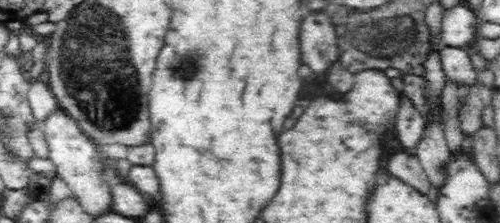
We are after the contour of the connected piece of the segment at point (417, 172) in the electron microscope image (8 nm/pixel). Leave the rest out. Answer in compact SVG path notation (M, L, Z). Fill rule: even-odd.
M400 149L399 152L394 153L390 157L388 169L392 175L396 175L398 179L412 185L414 189L418 189L424 194L427 194L432 186L419 159L410 152L406 153Z

